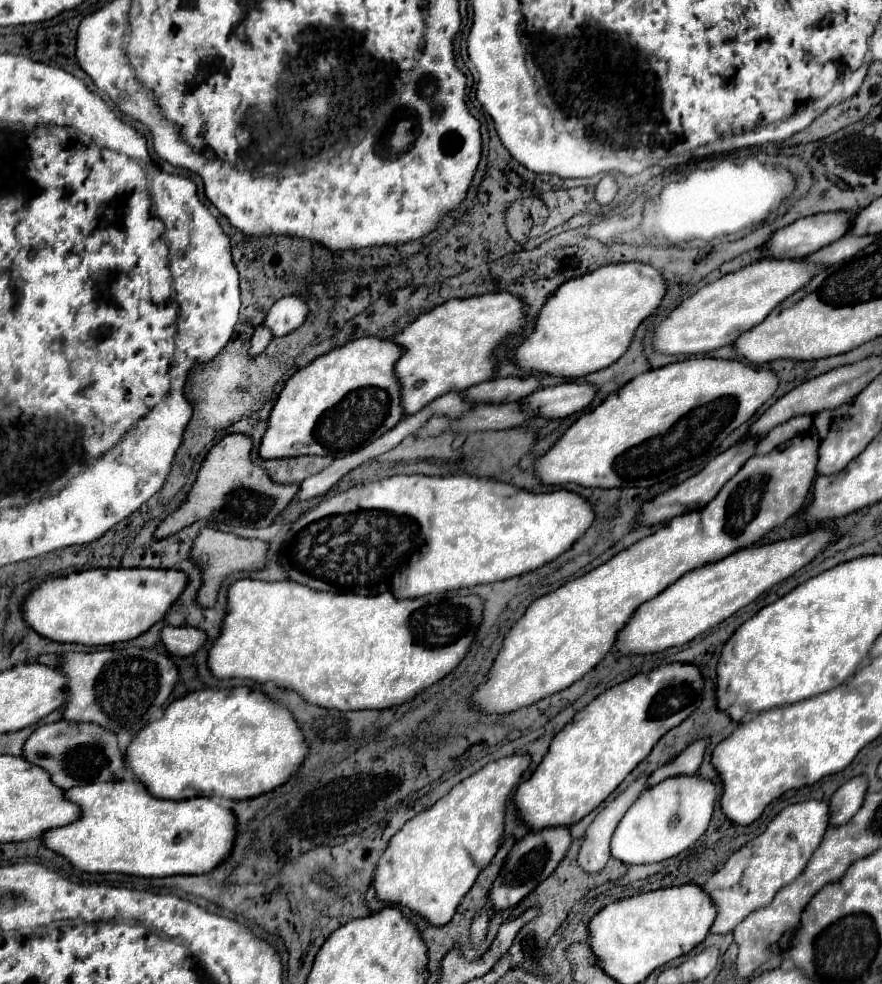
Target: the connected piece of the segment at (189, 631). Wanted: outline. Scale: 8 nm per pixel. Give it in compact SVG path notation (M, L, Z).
M164 626L162 630L162 642L172 656L190 656L188 652L198 652L206 644L206 640L208 634L192 626Z

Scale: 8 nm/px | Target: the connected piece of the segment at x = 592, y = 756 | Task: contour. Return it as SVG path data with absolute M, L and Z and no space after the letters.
M672 662L636 674L596 696L558 732L536 772L518 786L520 818L532 830L572 826L582 820L616 790L666 732L700 706L702 690L704 678L696 664Z

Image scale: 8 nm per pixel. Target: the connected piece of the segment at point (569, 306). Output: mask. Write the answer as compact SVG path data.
M618 262L566 282L544 304L536 330L512 352L528 372L558 376L586 376L614 364L626 354L636 328L660 306L666 294L660 270L640 262Z

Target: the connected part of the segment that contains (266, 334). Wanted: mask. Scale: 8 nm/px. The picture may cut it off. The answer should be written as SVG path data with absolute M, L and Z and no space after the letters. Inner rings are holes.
M258 326L254 336L252 336L252 342L250 342L250 354L252 356L262 354L268 348L270 340L272 340L272 332L268 328L264 328L264 326Z

